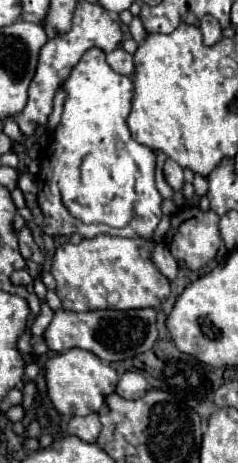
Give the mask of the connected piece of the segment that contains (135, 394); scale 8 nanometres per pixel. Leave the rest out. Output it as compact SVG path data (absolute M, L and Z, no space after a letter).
M125 372L117 384L117 394L127 400L141 398L147 390L149 390L149 384L139 372Z

